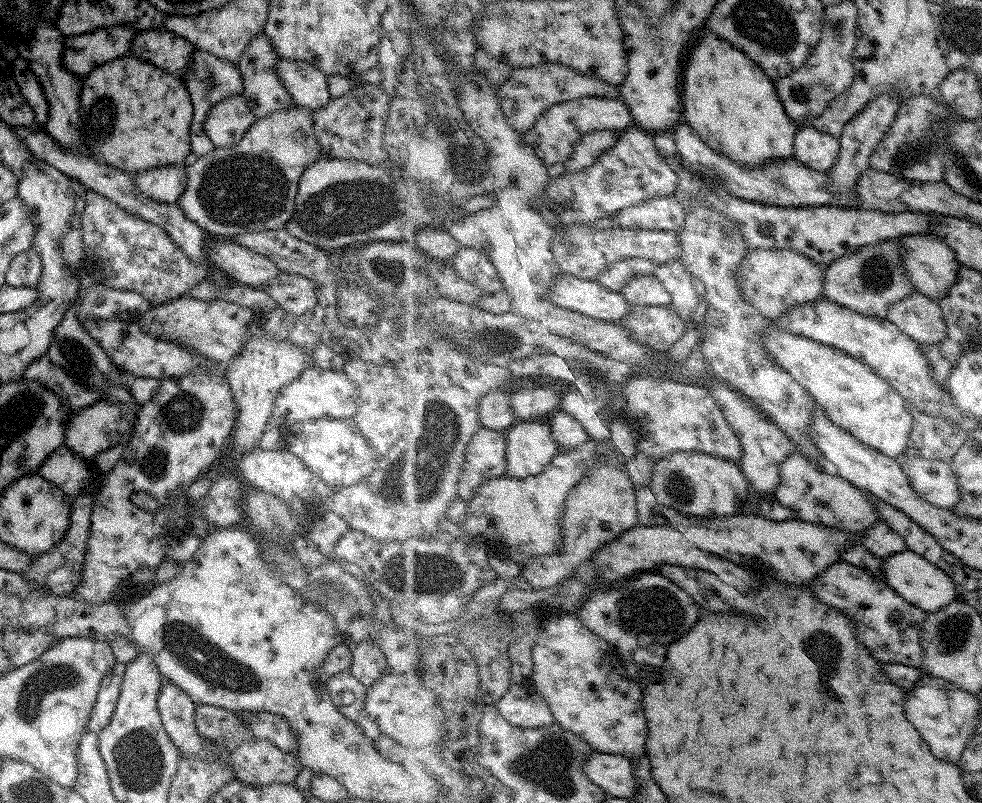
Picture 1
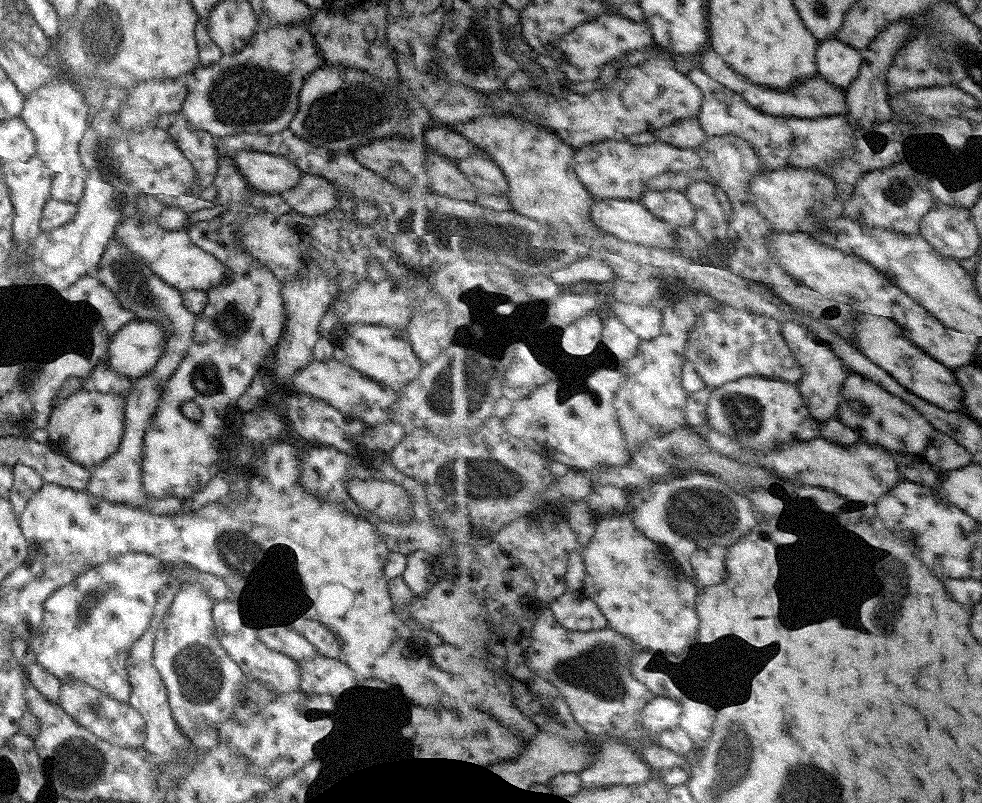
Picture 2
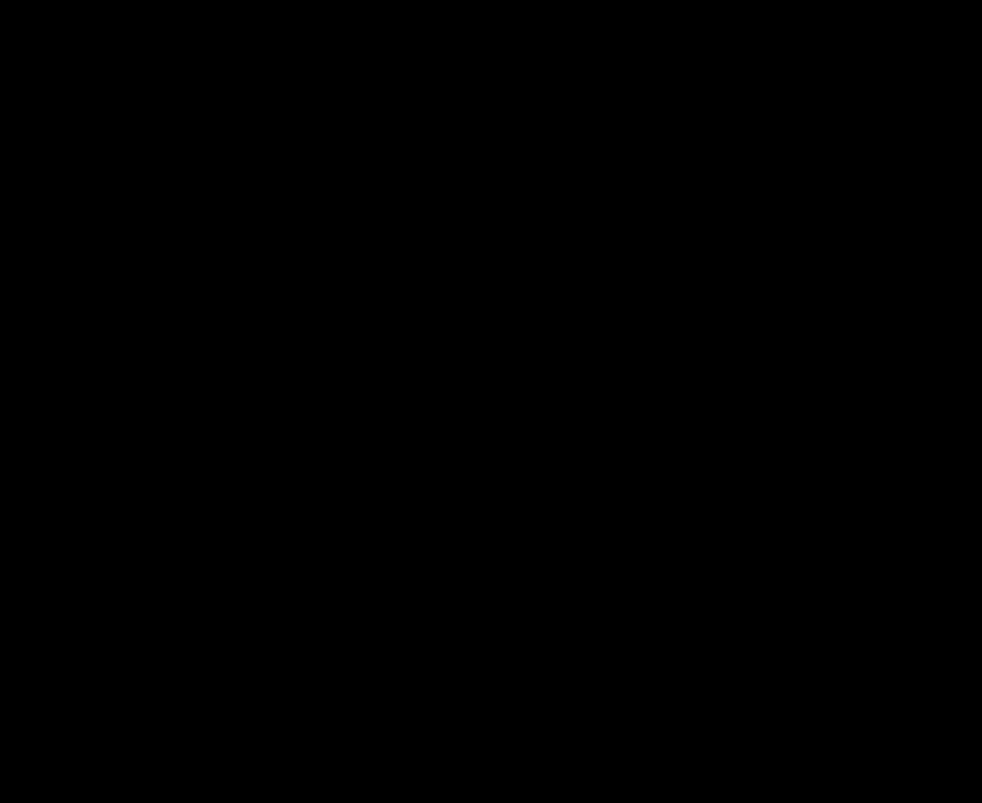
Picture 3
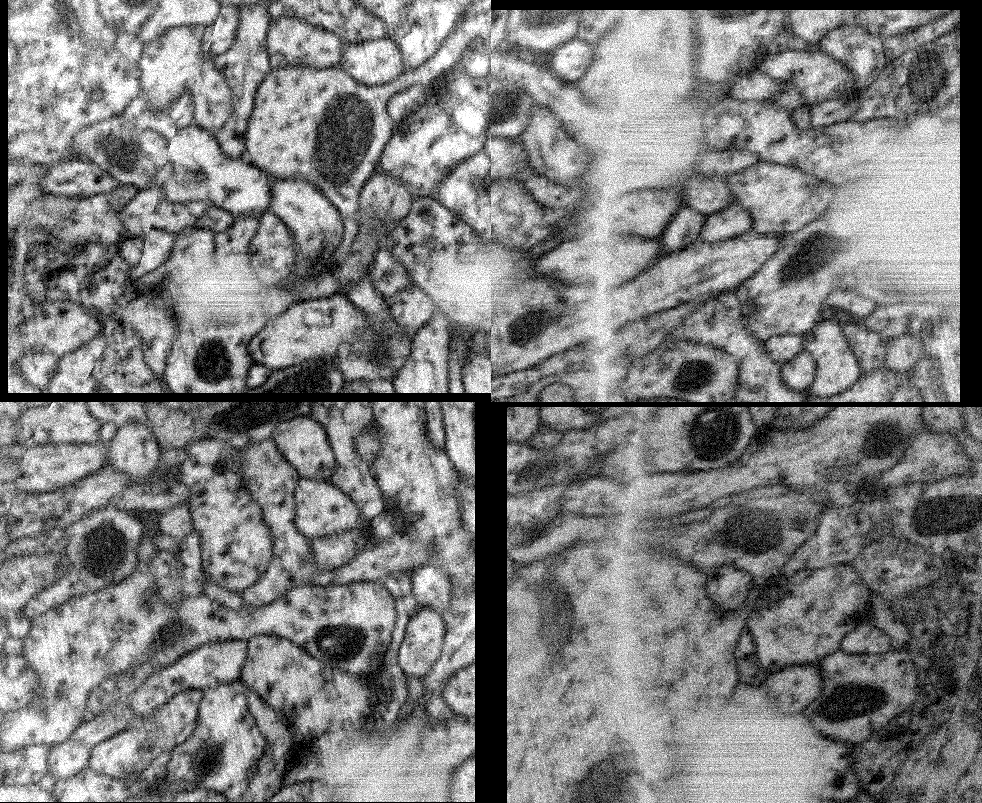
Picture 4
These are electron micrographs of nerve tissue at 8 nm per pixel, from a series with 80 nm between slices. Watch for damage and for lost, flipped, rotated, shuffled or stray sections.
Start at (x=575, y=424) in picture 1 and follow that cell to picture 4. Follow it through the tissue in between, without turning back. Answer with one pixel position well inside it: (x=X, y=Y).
(x=796, y=375)

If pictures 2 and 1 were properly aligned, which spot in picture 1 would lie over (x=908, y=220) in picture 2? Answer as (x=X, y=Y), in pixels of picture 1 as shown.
(x=881, y=309)

